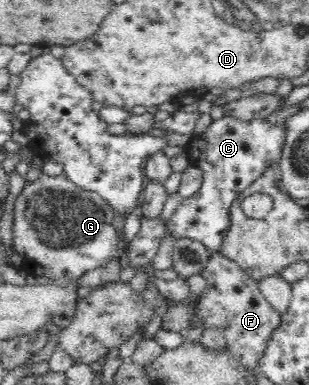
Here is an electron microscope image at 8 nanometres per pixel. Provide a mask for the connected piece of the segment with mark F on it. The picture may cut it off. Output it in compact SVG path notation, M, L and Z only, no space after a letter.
M214 252L200 273L206 279L206 290L193 305L194 314L205 321L206 327L222 327L227 349L245 368L255 368L265 357L267 344L280 326L282 317L263 297L258 280L253 279L238 263Z

